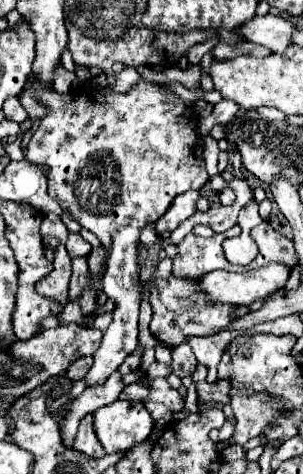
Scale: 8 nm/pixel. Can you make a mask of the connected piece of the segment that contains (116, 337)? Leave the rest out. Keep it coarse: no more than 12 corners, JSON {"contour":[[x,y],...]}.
{"contour":[[168,85],[38,95],[24,157],[110,249],[86,387],[138,345],[140,229],[208,183]]}

